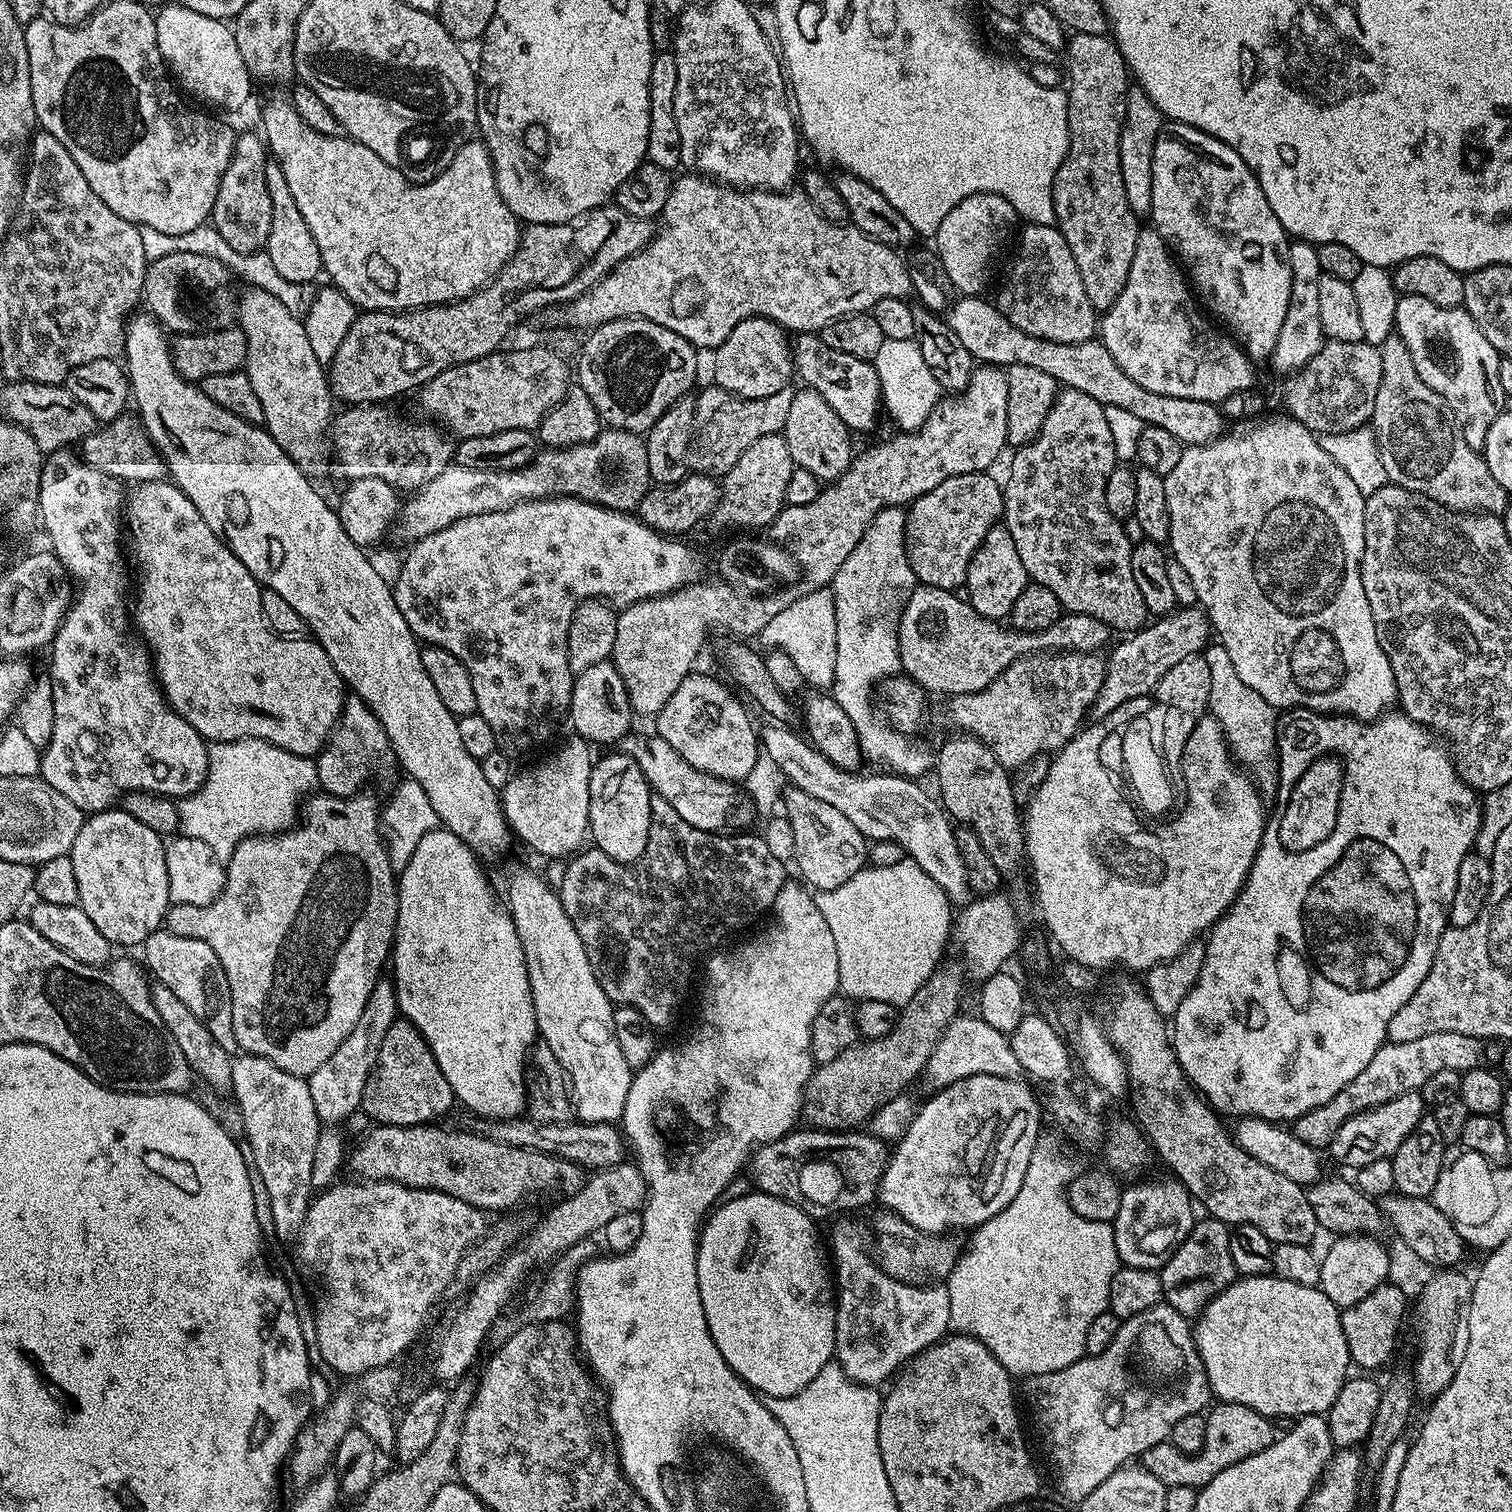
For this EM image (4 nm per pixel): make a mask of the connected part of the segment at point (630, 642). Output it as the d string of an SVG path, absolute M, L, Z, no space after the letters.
M980 366L973 371L966 390L959 395L945 395L922 422L916 432L900 432L893 440L886 440L866 452L853 455L852 465L840 477L821 487L818 498L814 502L806 502L806 506L793 504L781 508L780 513L772 519L770 525L770 540L784 548L789 555L796 559L802 569L802 575L787 586L775 590L761 591L753 594L741 590L720 578L707 580L701 578L693 584L667 592L665 596L651 596L648 600L639 600L629 608L619 609L616 625L618 634L614 634L614 650L610 657L613 666L622 674L626 694L630 698L630 706L637 717L649 716L655 718L660 711L674 698L674 690L682 686L685 676L693 671L692 663L700 652L700 643L704 640L704 632L712 632L717 628L720 632L728 632L732 638L759 637L782 610L797 602L800 596L812 591L827 589L832 583L834 574L850 558L850 550L858 546L862 534L870 526L870 522L883 508L889 506L908 506L922 494L934 490L934 486L946 482L946 478L954 478L958 474L974 474L988 472L991 464L1000 456L1000 451L1008 444L1006 434L1006 390L1008 378L1005 369L1000 366Z

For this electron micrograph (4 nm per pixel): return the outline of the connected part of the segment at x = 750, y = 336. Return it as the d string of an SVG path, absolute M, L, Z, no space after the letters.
M751 316L738 322L738 326L730 330L730 338L715 349L714 356L716 365L712 368L712 376L716 379L713 380L715 387L747 400L778 394L778 390L789 387L794 380L789 333L764 316Z

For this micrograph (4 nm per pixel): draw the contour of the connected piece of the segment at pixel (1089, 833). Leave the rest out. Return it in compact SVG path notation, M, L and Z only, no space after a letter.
M1118 711L1110 713L1103 719L1097 719L1092 722L1092 725L1089 723L1081 727L1080 731L1052 756L1050 774L1046 774L1046 782L1038 786L1038 794L1034 794L1034 798L1026 806L1026 811L1022 816L1024 851L1027 867L1032 867L1032 880L1036 883L1036 900L1040 903L1040 916L1044 919L1049 934L1056 939L1057 946L1065 952L1063 955L1067 959L1077 960L1084 966L1095 970L1108 968L1111 964L1147 970L1153 968L1155 964L1174 958L1186 945L1203 937L1236 900L1236 896L1242 890L1250 874L1250 866L1262 842L1266 821L1265 801L1256 791L1255 783L1234 763L1228 751L1228 743L1224 740L1224 731L1220 723L1212 715L1205 714L1193 723L1196 724L1193 728L1190 728L1194 743L1188 744L1188 756L1184 756L1184 772L1188 772L1188 788L1192 788L1192 804L1188 804L1188 812L1184 812L1184 820L1180 820L1180 824L1172 824L1172 828L1167 828L1165 832L1148 836L1148 832L1143 832L1138 825L1131 824L1126 818L1122 818L1118 789L1114 786L1114 781L1106 775L1104 768L1097 765L1097 745L1100 745L1100 740L1104 740L1104 732L1108 732L1108 728L1116 725L1117 718Z

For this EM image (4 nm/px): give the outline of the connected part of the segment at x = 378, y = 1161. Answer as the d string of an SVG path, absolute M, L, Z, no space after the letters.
M435 1123L430 1124L415 1124L414 1126L394 1126L393 1124L381 1124L373 1127L373 1132L357 1146L356 1149L351 1149L350 1155L347 1157L346 1164L350 1169L353 1168L356 1171L357 1177L366 1180L389 1180L390 1182L398 1182L399 1184L406 1185L407 1188L433 1188L439 1192L445 1192L450 1194L454 1198L462 1198L462 1202L466 1202L470 1206L480 1209L485 1214L493 1214L492 1212L500 1212L496 1214L504 1214L507 1208L512 1208L515 1204L523 1202L527 1196L544 1196L547 1192L556 1192L561 1188L561 1193L574 1194L582 1185L586 1179L585 1169L580 1165L570 1162L569 1160L562 1160L559 1156L551 1156L545 1152L539 1152L538 1150L532 1150L530 1148L519 1148L518 1146L502 1146L498 1142L493 1140L487 1140L482 1134L477 1134L475 1131L469 1130L469 1132L451 1132L448 1128L436 1128Z

